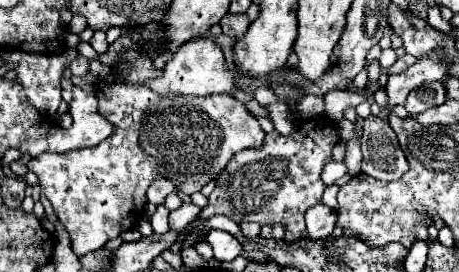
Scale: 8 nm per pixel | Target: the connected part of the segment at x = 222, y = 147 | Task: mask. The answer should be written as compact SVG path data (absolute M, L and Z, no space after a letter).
M126 52L124 60L132 64L132 70L128 74L112 66L112 72L96 82L100 114L114 124L112 136L94 148L82 148L64 154L46 152L40 154L38 158L32 158L26 164L28 170L32 170L40 178L42 192L46 192L54 208L54 214L70 234L72 250L76 256L84 256L88 252L102 248L108 240L120 236L122 232L138 224L147 203L146 192L152 178L156 176L170 178L176 184L176 188L180 188L184 194L198 192L208 180L218 178L218 174L226 168L226 164L236 152L262 146L266 136L258 120L252 114L248 114L246 106L240 100L228 94L188 98L188 96L160 96L148 92L144 80L148 80L150 76L158 76L160 70L152 66L150 58L138 56L136 52Z

